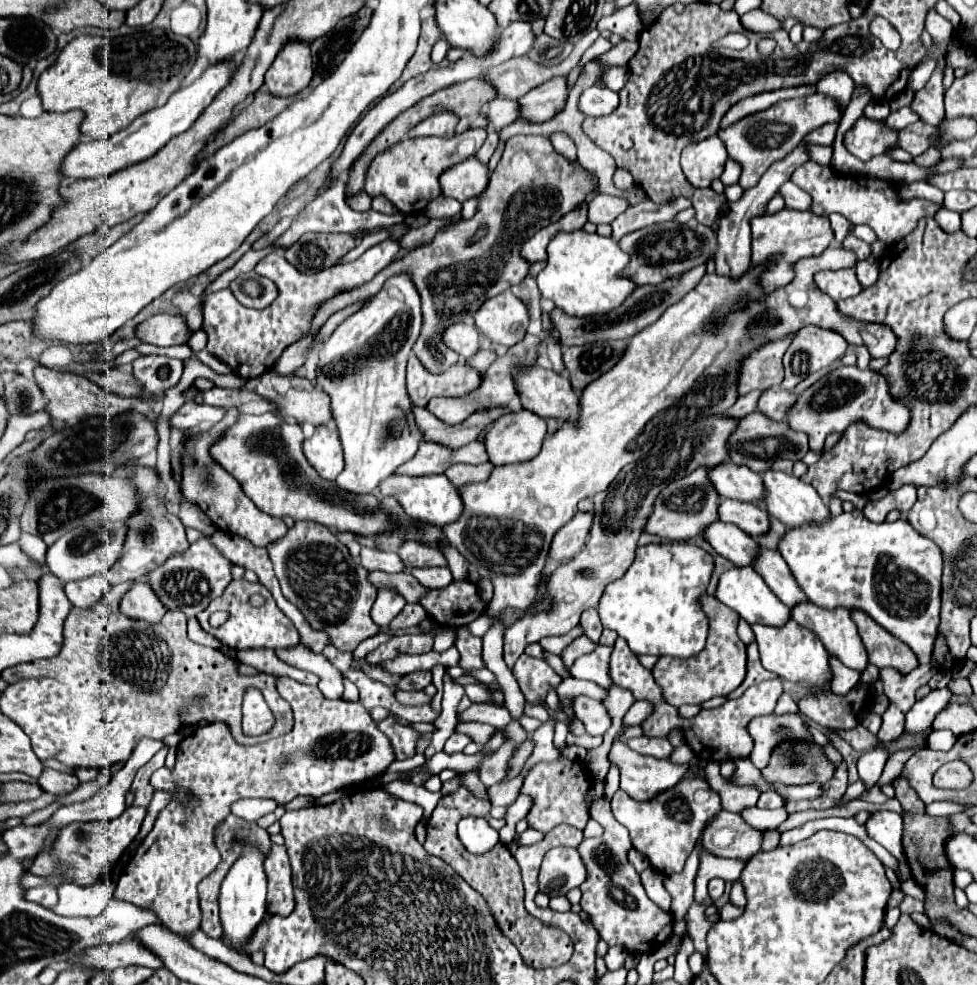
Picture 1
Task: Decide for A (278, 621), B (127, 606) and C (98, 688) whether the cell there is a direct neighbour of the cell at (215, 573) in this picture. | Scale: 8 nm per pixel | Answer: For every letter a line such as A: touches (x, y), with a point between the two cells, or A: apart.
A: touches (221, 594)
B: touches (155, 593)
C: touches (178, 610)

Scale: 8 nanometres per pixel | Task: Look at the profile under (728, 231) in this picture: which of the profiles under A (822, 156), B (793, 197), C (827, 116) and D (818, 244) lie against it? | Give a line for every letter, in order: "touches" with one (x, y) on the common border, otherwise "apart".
A: touches (807, 151)
B: touches (783, 184)
C: touches (773, 164)
D: touches (751, 235)

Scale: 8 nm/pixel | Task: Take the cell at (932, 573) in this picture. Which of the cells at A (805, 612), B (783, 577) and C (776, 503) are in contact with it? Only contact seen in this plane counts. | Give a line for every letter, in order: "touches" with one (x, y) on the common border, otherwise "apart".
A: touches (829, 608)
B: touches (793, 575)
C: touches (810, 523)

